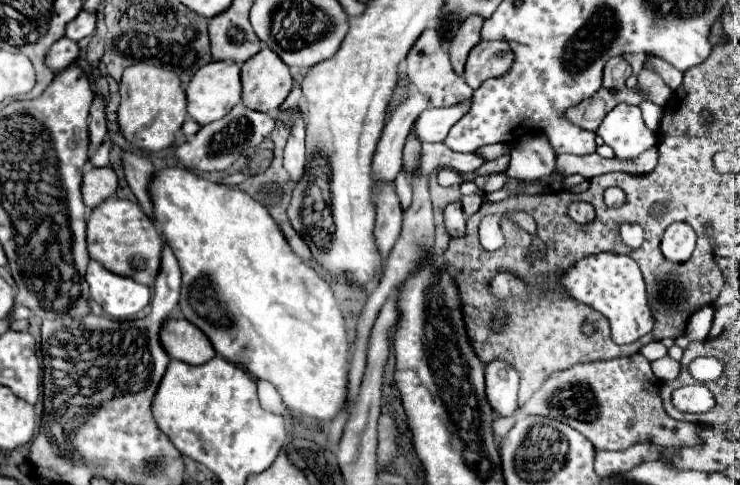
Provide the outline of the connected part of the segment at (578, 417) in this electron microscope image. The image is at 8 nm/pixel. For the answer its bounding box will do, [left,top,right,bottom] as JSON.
[518,353,700,451]

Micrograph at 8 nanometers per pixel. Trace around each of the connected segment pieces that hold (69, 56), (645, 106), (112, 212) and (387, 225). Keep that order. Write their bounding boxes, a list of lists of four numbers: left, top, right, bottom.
[[44,37,80,73],[640,101,662,133],[88,197,162,285],[376,183,402,261]]

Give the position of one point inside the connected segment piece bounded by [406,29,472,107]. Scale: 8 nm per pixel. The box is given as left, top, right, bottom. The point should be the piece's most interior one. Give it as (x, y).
(428, 66)

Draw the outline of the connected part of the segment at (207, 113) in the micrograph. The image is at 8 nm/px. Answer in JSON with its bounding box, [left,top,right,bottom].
[186,61,240,125]

